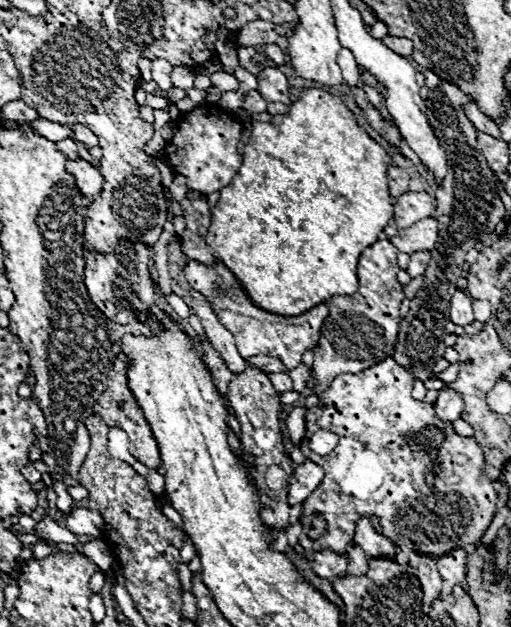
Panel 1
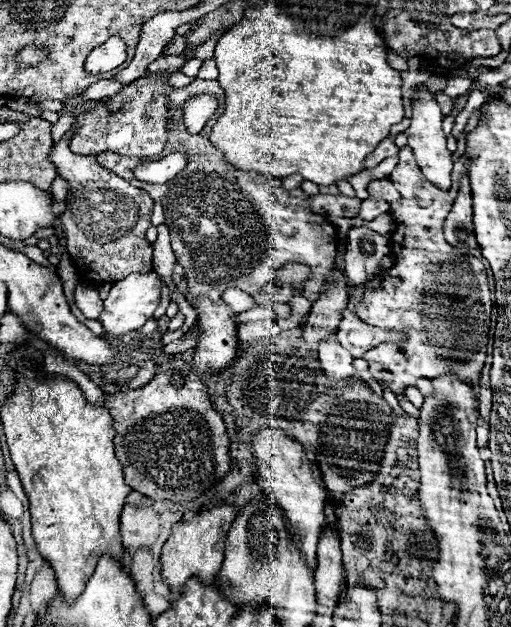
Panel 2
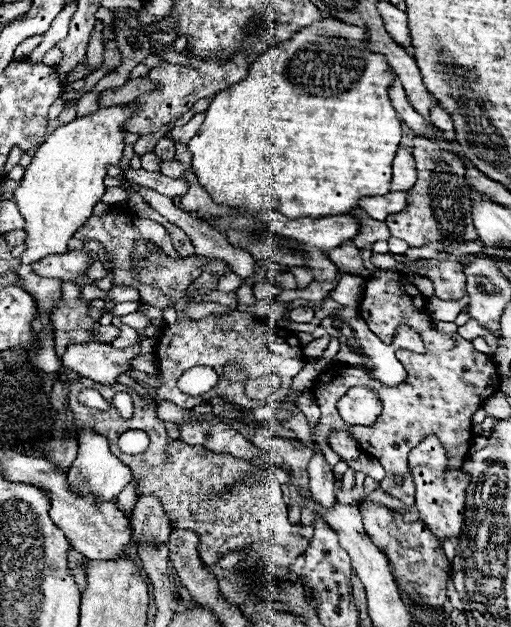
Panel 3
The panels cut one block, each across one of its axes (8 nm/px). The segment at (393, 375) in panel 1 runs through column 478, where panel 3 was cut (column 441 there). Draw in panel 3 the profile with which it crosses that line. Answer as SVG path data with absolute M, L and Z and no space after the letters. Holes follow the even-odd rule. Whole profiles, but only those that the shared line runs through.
M436 436L422 440L422 444L418 444L418 448L414 448L408 456L408 466L416 484L416 508L420 512L420 520L434 532L438 540L446 538L456 540L462 528L462 514L466 500L464 490L468 484L468 476L462 472L462 468L448 470L446 462L448 456Z

